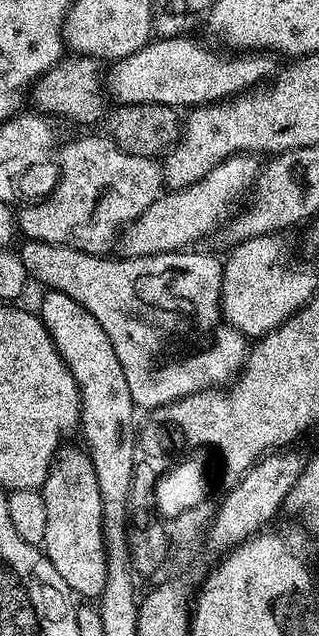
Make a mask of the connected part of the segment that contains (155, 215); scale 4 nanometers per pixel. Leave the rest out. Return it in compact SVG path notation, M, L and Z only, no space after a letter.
M251 154L231 156L225 162L213 166L213 170L193 182L193 186L164 191L153 202L153 206L145 210L145 214L141 214L119 233L118 255L137 258L162 252L178 252L194 245L191 244L194 240L209 235L214 228L222 229L232 219L239 195L247 191L250 193L256 187L261 164L255 160L258 159Z

